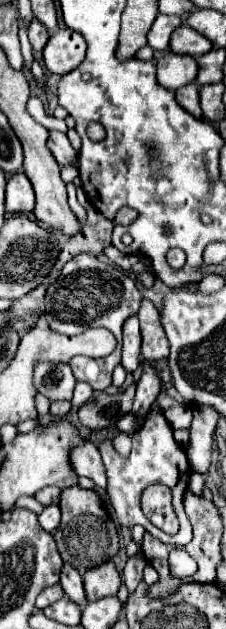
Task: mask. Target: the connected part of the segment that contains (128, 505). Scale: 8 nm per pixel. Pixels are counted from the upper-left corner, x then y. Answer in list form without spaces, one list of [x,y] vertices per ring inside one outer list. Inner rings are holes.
[[[155,408],[153,414],[143,424],[143,428],[139,430],[139,436],[133,436],[133,450],[131,450],[129,456],[117,454],[109,440],[99,444],[99,452],[101,452],[103,464],[107,468],[107,496],[109,496],[109,502],[113,506],[113,510],[117,512],[119,524],[125,526],[125,528],[133,528],[135,524],[139,524],[139,526],[143,526],[147,532],[151,532],[155,538],[159,538],[165,544],[173,544],[173,546],[189,544],[191,542],[191,524],[189,524],[185,508],[183,508],[183,496],[187,492],[187,482],[183,482],[183,476],[189,474],[189,468],[187,468],[187,464],[183,464],[183,460],[177,458],[179,444],[175,442],[173,428],[165,420],[161,410]],[[155,482],[167,484],[171,488],[171,492],[173,492],[173,506],[175,506],[175,512],[177,512],[179,524],[181,524],[181,530],[175,536],[169,536],[169,534],[157,530],[155,526],[151,526],[149,520],[141,512],[141,506],[139,506],[141,492],[149,484],[155,484]]]

